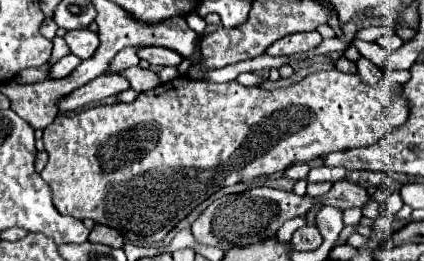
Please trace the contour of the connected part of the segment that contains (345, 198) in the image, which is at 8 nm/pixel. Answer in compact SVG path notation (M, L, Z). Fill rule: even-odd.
M339 180L333 184L333 188L327 194L315 198L315 204L327 204L345 210L345 208L363 208L369 200L371 198L365 188L351 184L347 180Z

